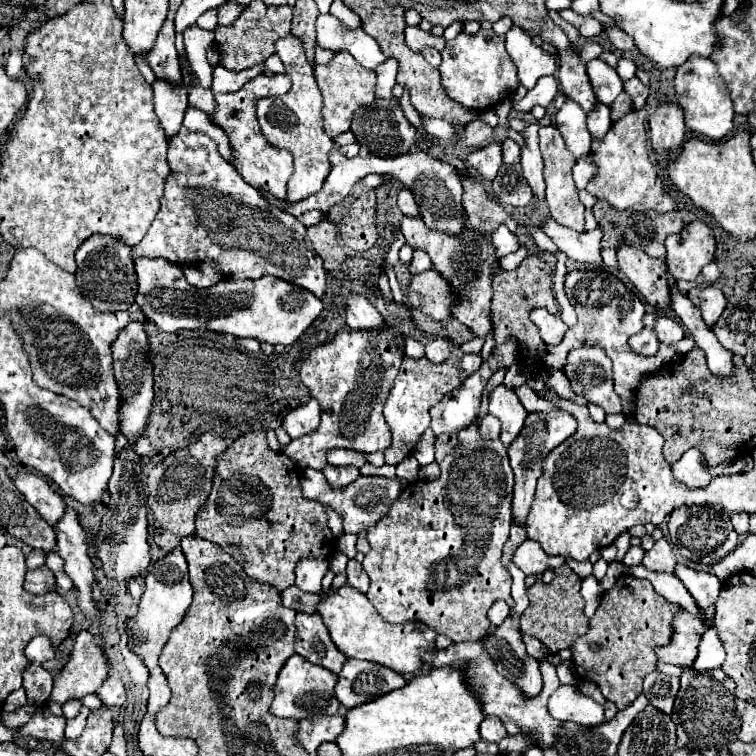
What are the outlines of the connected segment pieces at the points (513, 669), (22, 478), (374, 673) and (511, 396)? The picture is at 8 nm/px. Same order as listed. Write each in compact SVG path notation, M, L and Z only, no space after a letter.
M520 615L508 617L494 635L486 639L486 649L496 663L496 669L510 679L527 697L534 697L541 691L543 682L540 665L526 653L520 637Z
M18 473L14 479L16 489L26 497L26 501L42 515L42 519L46 519L50 525L56 523L56 519L60 519L60 515L64 515L64 499L60 497L60 493L56 493L50 483L42 477L42 475L34 475L34 473Z
M348 659L338 673L336 699L348 709L404 687L404 675L370 661Z
M504 385L496 387L496 391L492 391L488 395L488 413L502 421L500 439L506 447L516 439L516 435L524 427L524 421L528 415L526 409L522 407L520 399L516 397L516 393Z

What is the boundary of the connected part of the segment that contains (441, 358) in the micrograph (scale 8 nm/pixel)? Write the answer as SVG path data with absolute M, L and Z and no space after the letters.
M432 339L426 345L426 359L432 363L444 363L450 357L450 343L446 339Z

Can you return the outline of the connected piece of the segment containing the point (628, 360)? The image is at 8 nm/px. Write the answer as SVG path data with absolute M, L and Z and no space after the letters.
M592 269L592 271L570 271L566 275L564 281L564 293L568 297L568 301L572 303L572 307L576 309L578 315L578 323L574 327L570 327L570 331L564 335L562 343L556 346L541 344L538 347L538 353L544 365L552 367L552 369L561 370L570 349L576 349L580 345L600 345L604 347L606 355L612 359L614 363L614 387L616 393L622 399L622 407L624 407L624 417L626 419L634 419L634 395L638 385L652 375L652 371L658 371L660 367L668 365L674 355L686 355L692 347L694 347L694 339L692 337L684 337L682 341L674 343L674 345L661 344L661 347L652 357L642 357L638 353L634 353L628 345L628 339L636 333L642 331L644 323L644 303L640 301L640 297L630 291L614 273L610 271L600 271L600 269Z

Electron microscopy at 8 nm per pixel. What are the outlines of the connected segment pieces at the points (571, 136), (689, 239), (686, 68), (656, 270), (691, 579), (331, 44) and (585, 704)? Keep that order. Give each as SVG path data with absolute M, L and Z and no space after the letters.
M568 99L562 109L556 113L556 127L564 135L568 151L574 151L576 157L590 153L592 137L586 129L586 113L578 103Z
M694 221L666 239L666 267L674 279L694 281L702 267L714 259L714 251L712 229L702 221Z
M692 55L684 65L678 67L674 87L676 87L676 99L678 99L680 107L684 109L688 129L692 129L692 131L696 131L696 133L700 133L712 141L724 139L726 135L732 133L732 129L734 129L734 123L732 123L734 107L732 107L730 91L726 89L724 79L720 77L716 65L710 59Z
M632 245L616 249L618 267L652 307L668 307L668 281L664 261L648 257Z
M676 565L674 575L684 583L688 593L694 597L698 609L702 611L702 619L706 627L714 625L714 605L720 593L722 581L706 571L696 571L686 565Z
M330 13L320 15L316 21L316 43L328 51L348 51L366 69L376 69L386 61L378 43L362 29L350 31L342 21Z
M560 685L548 699L548 713L558 721L592 727L604 721L604 707L582 695L574 685Z

